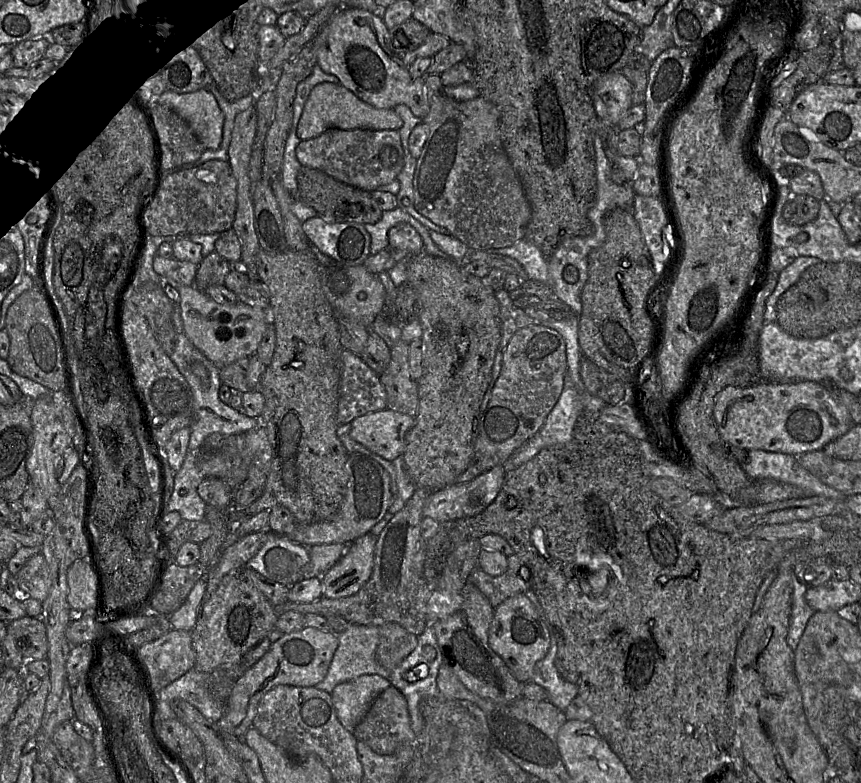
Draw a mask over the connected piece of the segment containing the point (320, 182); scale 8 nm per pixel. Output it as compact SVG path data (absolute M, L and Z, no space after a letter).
M302 166L297 174L296 199L313 208L324 220L332 223L375 224L382 217L382 209L371 192L364 191L328 174L310 167Z

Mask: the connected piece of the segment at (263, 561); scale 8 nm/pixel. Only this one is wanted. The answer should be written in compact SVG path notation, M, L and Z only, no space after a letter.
M270 531L265 544L245 566L271 581L293 587L303 578L314 577L307 572L308 562L308 547Z

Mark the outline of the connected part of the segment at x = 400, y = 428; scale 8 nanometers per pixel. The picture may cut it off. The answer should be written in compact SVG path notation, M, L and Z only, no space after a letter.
M386 408L360 416L350 424L353 440L392 462L403 456L405 436L414 426L415 417Z

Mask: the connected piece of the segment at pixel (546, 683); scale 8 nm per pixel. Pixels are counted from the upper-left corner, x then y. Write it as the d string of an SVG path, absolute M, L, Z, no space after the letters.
M548 625L550 633L550 648L546 656L536 663L531 682L543 687L550 703L565 711L570 702L578 695L578 687L564 680L555 666L557 640L554 631Z

